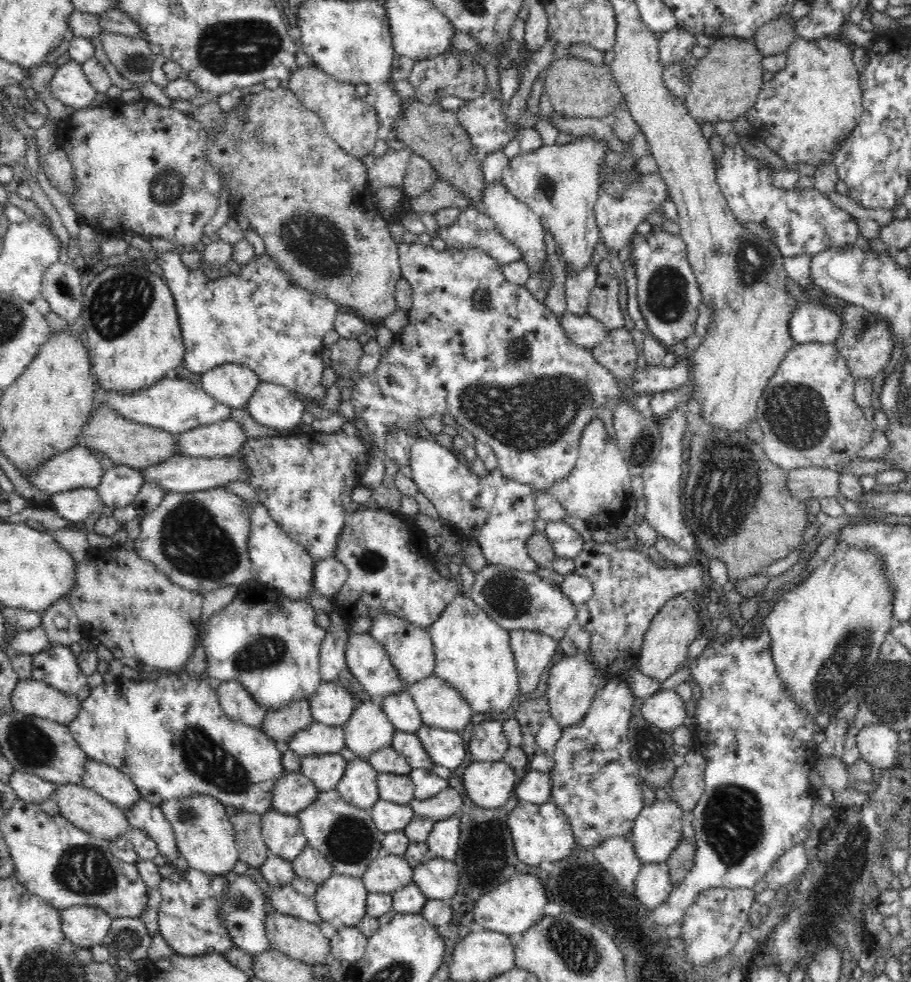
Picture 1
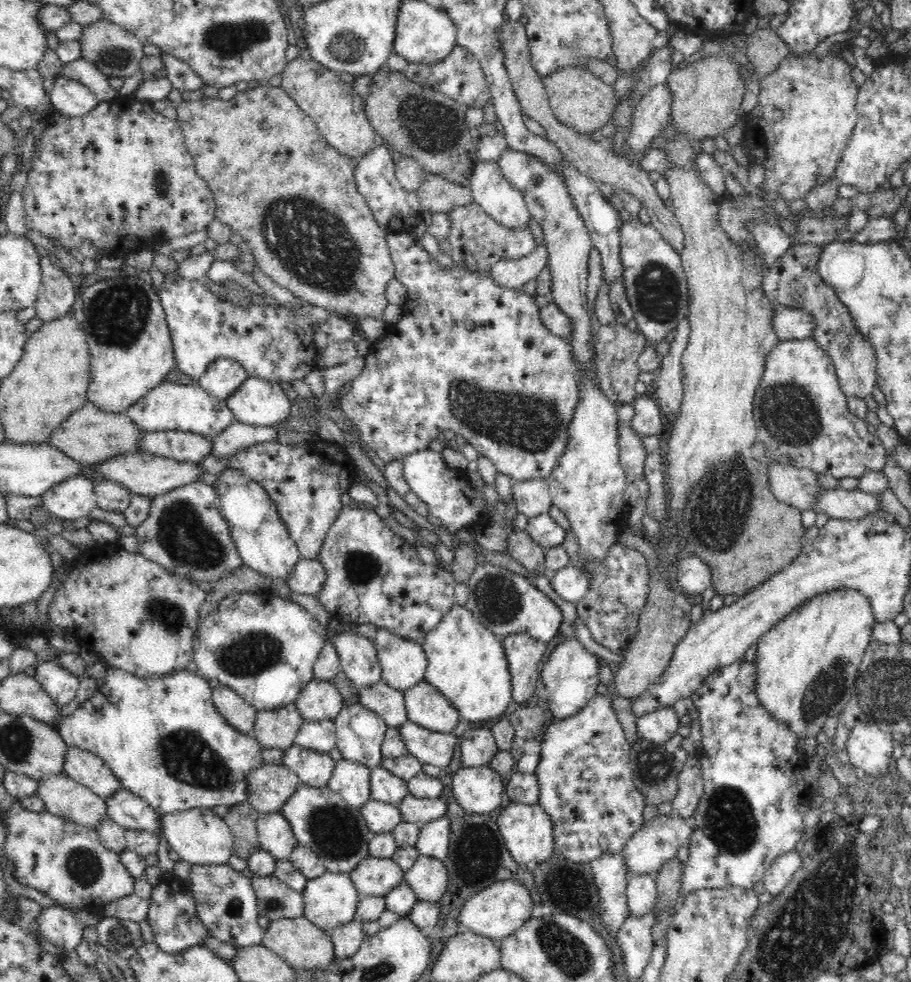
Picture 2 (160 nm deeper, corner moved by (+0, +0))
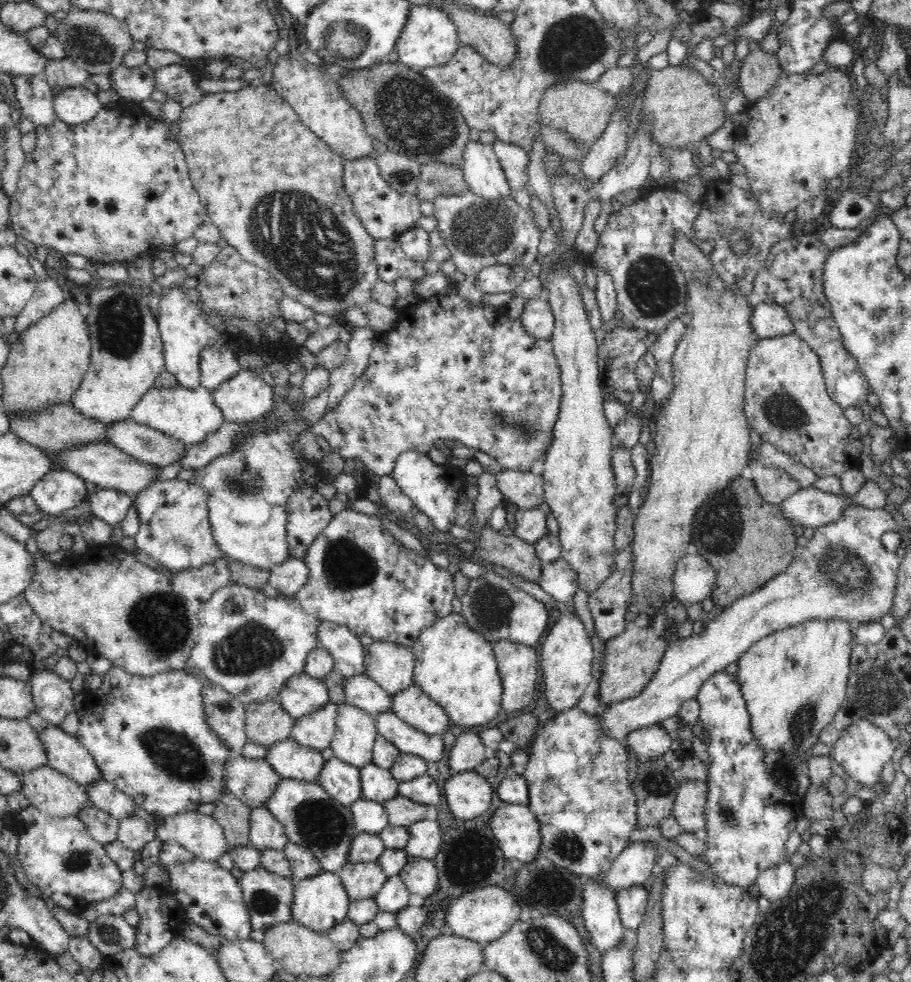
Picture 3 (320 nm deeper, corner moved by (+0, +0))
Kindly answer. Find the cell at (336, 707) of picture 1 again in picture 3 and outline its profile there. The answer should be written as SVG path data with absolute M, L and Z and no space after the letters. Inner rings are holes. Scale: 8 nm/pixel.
M305 672L288 679L279 694L281 707L294 720L318 710L328 701L328 687Z

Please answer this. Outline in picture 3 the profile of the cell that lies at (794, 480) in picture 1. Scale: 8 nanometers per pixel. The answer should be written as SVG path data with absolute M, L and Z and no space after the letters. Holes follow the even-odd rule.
M759 461L750 464L750 468L751 481L756 485L759 495L768 503L779 505L802 489L784 469L765 467Z

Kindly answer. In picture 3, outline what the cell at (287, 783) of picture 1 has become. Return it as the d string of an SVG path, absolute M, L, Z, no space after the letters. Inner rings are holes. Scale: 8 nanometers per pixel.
M244 755L230 757L225 762L225 788L248 806L262 807L284 779L264 759L249 759Z

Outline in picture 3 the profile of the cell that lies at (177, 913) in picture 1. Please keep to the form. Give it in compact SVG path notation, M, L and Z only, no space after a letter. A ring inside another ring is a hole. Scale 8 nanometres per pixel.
M171 888L141 889L136 893L135 911L139 914L140 922L135 926L133 949L142 956L159 953L180 936L180 922L185 914Z

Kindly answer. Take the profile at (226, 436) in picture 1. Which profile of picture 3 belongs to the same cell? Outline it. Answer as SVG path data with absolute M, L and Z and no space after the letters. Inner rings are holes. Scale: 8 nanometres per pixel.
M130 417L110 425L108 442L144 464L168 466L178 462L188 448L183 442Z

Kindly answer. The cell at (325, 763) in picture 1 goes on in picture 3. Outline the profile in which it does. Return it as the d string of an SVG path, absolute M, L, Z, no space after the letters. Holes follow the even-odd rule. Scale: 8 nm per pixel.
M293 738L276 741L267 747L265 759L284 779L314 782L326 762L321 751L302 746Z

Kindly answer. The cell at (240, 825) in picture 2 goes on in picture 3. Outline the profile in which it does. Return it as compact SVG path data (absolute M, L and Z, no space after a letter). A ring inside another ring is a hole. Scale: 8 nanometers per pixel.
M226 791L214 803L214 817L224 829L228 848L250 845L249 824L252 807Z

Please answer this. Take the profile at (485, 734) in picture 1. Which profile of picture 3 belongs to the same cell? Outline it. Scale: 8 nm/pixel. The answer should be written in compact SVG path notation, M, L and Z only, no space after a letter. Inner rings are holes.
M462 734L456 738L449 755L449 766L453 773L471 771L482 764L484 758L484 743L479 734Z

